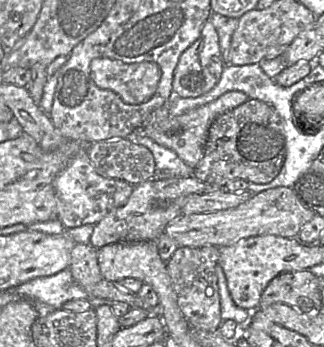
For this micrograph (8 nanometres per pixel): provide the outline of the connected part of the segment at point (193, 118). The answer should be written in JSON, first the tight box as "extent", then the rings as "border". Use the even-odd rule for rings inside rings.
{"extent":[139,91,248,169],"border":[[[228,91],[216,100],[181,115],[168,117],[164,121],[148,123],[139,132],[142,132],[156,143],[173,150],[187,165],[195,169],[203,157],[209,127],[212,122],[218,116],[243,104],[248,99],[248,96],[241,91]]]}

